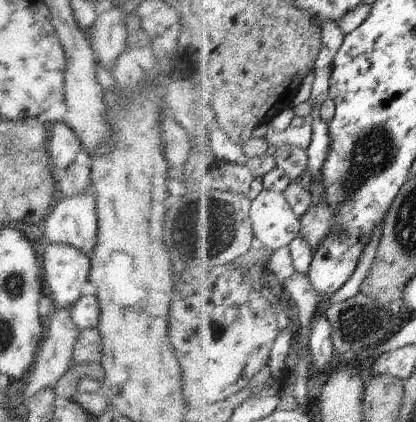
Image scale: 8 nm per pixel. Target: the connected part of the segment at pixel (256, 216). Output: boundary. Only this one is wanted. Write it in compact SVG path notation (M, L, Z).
M268 189L262 191L253 200L251 216L256 237L260 239L264 247L272 250L274 253L281 250L282 247L291 245L295 239L301 236L302 217L297 214L297 211L294 211L285 192Z

